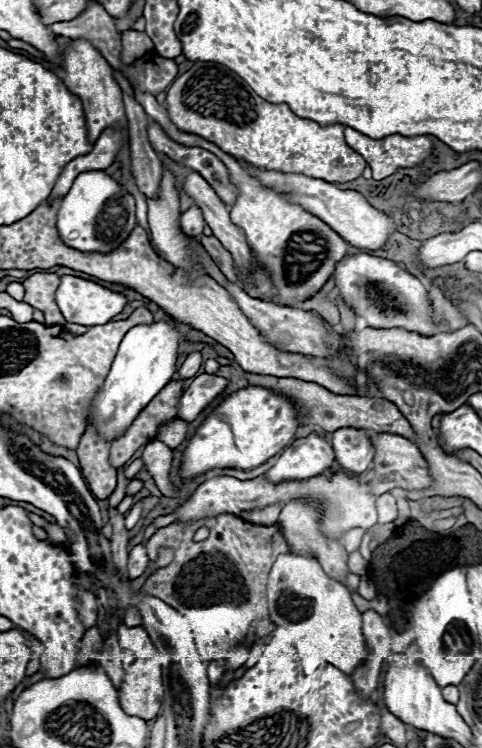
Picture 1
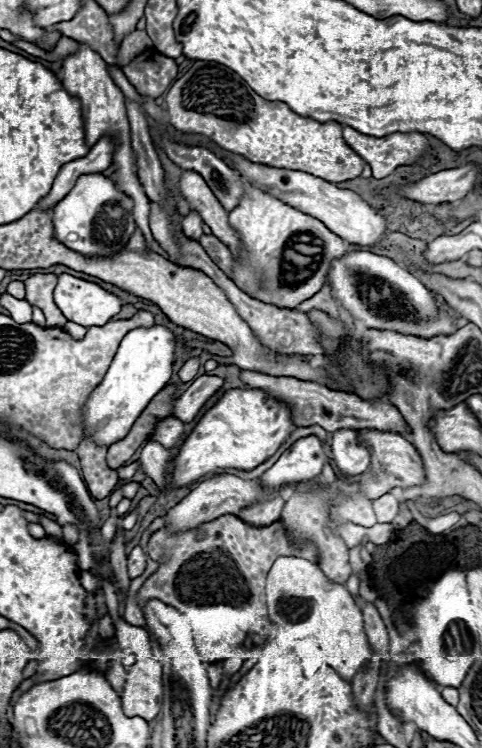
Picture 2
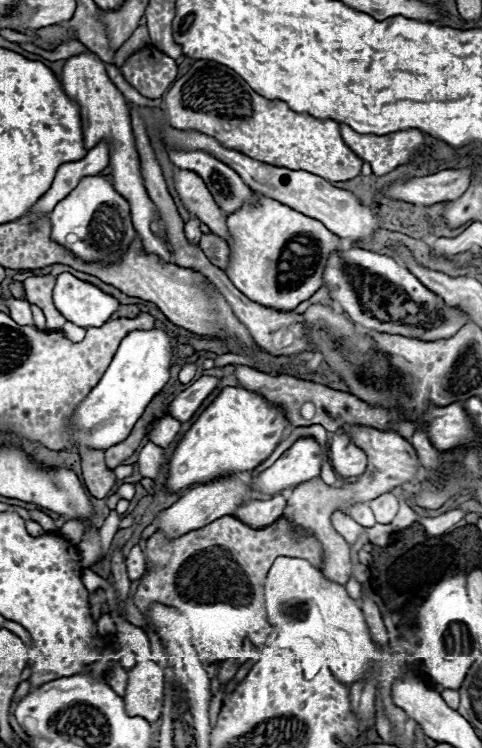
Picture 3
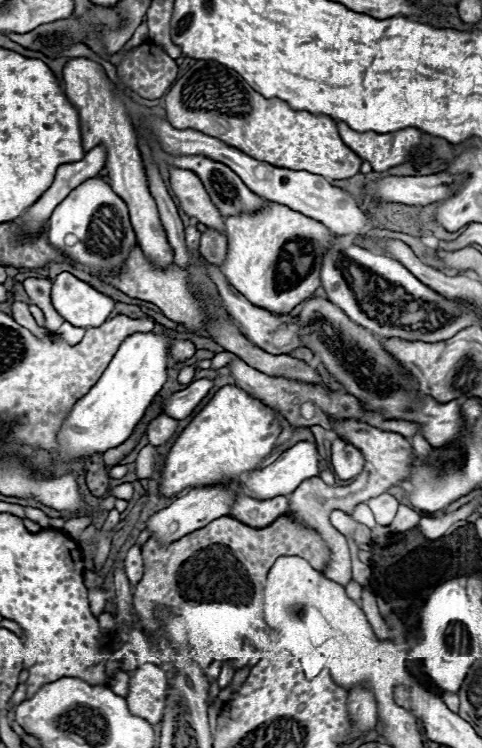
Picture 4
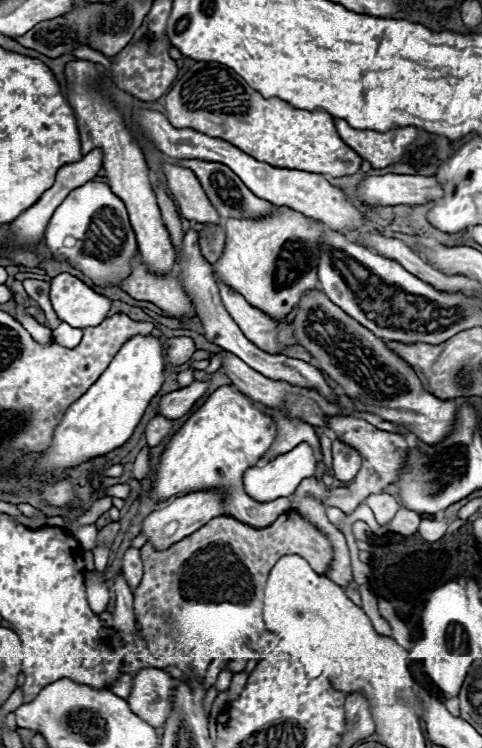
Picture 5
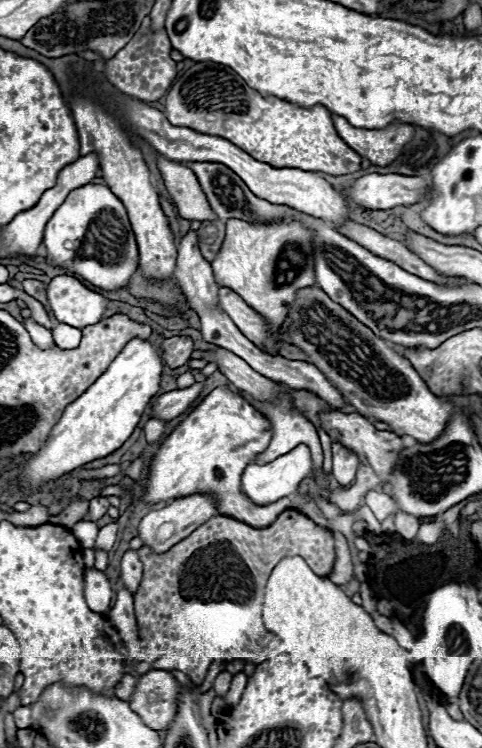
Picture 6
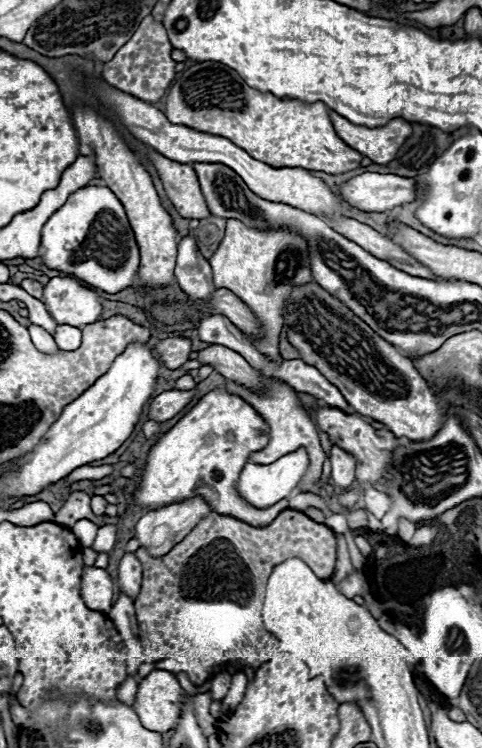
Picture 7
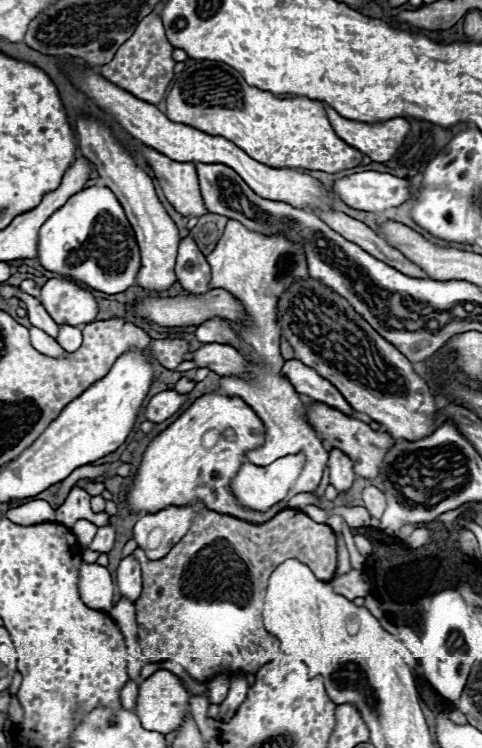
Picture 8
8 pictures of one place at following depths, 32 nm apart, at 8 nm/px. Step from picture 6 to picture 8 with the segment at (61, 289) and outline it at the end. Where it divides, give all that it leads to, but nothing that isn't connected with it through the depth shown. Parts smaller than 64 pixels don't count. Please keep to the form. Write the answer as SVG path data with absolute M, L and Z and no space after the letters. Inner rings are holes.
M48 280L40 288L40 298L46 312L62 326L78 326L94 322L98 314L98 304L94 296L82 288L78 288L72 280Z

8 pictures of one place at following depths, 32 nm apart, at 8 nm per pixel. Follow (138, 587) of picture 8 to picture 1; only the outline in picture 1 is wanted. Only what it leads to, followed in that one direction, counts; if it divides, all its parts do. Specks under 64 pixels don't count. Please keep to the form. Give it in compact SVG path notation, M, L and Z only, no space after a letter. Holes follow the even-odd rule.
M142 544L134 546L132 552L128 554L128 576L130 578L138 578L142 576L142 572L148 566L148 556L146 556L146 548Z

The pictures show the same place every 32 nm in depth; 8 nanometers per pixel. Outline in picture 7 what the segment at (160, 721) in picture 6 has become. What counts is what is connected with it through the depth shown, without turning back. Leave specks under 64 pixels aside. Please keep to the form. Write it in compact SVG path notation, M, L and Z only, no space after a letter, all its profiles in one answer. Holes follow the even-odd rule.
M154 670L138 684L138 694L134 700L134 712L140 716L144 728L154 732L170 732L176 728L186 692L168 670Z

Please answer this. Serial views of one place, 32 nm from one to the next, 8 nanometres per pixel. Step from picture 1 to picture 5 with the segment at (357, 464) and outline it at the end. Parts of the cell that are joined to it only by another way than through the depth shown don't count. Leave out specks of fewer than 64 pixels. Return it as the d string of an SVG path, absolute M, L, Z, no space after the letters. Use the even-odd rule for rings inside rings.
M334 440L332 444L332 456L334 456L334 466L332 466L332 474L336 480L340 482L350 482L354 480L354 476L360 470L362 458L356 450L352 450L350 446L344 446L342 442Z

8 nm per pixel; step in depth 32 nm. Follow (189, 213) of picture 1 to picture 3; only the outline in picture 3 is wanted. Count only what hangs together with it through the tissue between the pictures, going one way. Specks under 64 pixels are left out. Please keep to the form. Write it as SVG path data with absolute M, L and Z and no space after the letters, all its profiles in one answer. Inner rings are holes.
M196 218L188 220L186 226L184 226L184 232L186 232L186 238L188 238L190 244L198 244L198 240L200 240L200 236L202 236L202 232L200 232L200 222L198 222Z

